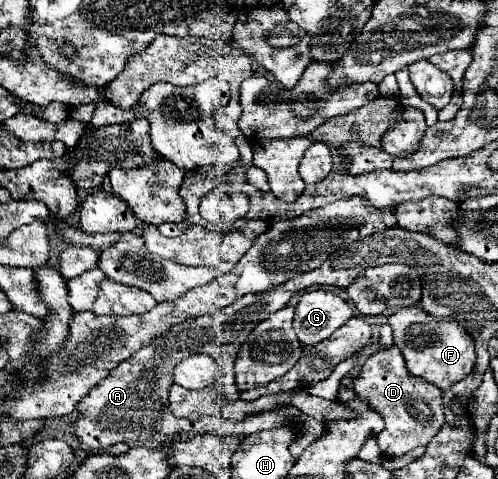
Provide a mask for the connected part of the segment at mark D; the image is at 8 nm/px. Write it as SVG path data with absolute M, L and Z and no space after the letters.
M396 346L378 350L364 362L358 378L354 380L354 390L360 394L360 398L370 400L370 406L376 406L386 420L386 428L376 438L384 458L402 456L416 446L428 446L444 426L442 390L438 390L438 386L430 386L430 382L424 378L414 378L406 370L404 358Z

